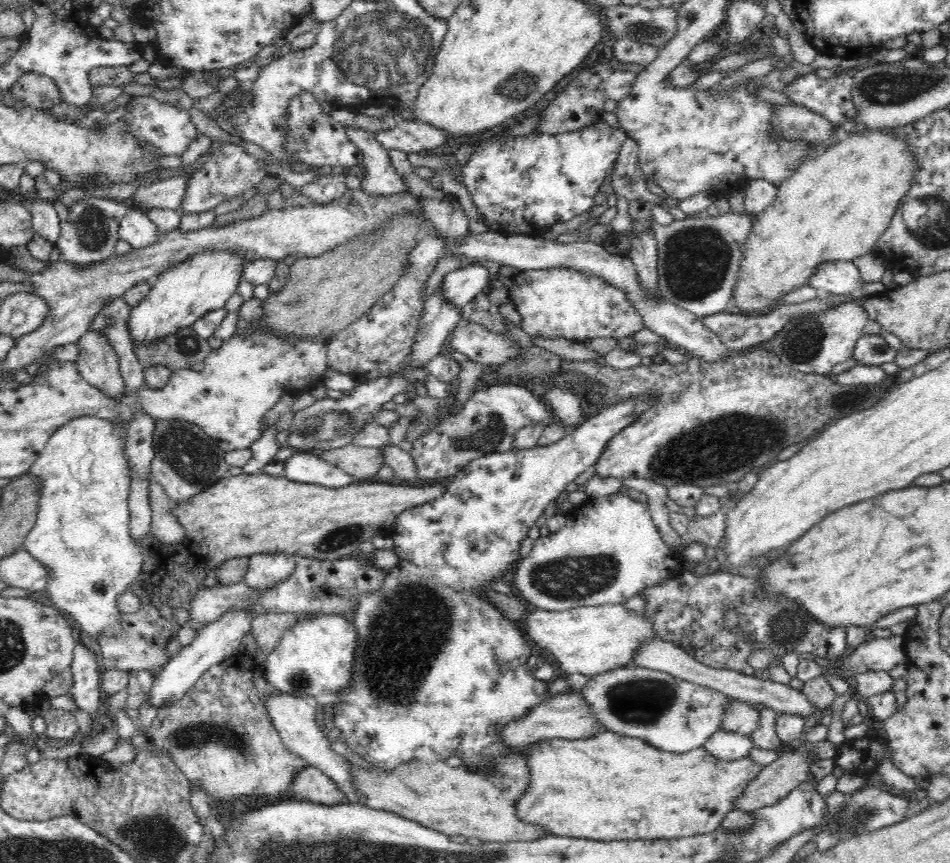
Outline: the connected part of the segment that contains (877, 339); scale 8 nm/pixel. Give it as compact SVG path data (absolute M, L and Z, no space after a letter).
M866 333L857 340L852 358L860 365L878 366L894 362L896 352L881 335Z

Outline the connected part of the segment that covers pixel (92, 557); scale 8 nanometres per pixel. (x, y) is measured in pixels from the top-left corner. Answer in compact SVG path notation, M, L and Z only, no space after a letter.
M92 416L74 418L56 430L28 472L38 481L40 500L36 524L30 530L24 548L50 569L52 580L44 591L54 604L52 607L74 618L81 631L84 630L90 638L97 638L98 644L102 633L117 635L123 629L119 619L122 612L116 606L116 599L138 579L144 564L144 553L130 535L131 469L126 446L126 440L110 421Z

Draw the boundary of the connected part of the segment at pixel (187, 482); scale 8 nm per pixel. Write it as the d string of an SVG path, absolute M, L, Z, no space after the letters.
M156 421L154 432L155 458L151 465L152 481L158 482L166 490L171 502L186 504L206 488L212 488L220 478L229 475L229 465L225 463L224 450L206 435L202 428L180 421Z

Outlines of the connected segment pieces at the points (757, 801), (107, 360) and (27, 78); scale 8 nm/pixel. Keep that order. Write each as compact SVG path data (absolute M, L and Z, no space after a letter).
M803 748L785 750L746 786L744 794L736 800L736 808L750 813L774 806L798 788L798 784L810 780L810 760L811 756Z
M86 330L78 340L80 356L78 370L88 384L110 399L120 399L125 394L125 382L119 369L119 358L107 338L99 332Z
M37 72L24 73L11 90L16 105L49 110L60 104L61 94L56 83L48 76Z

